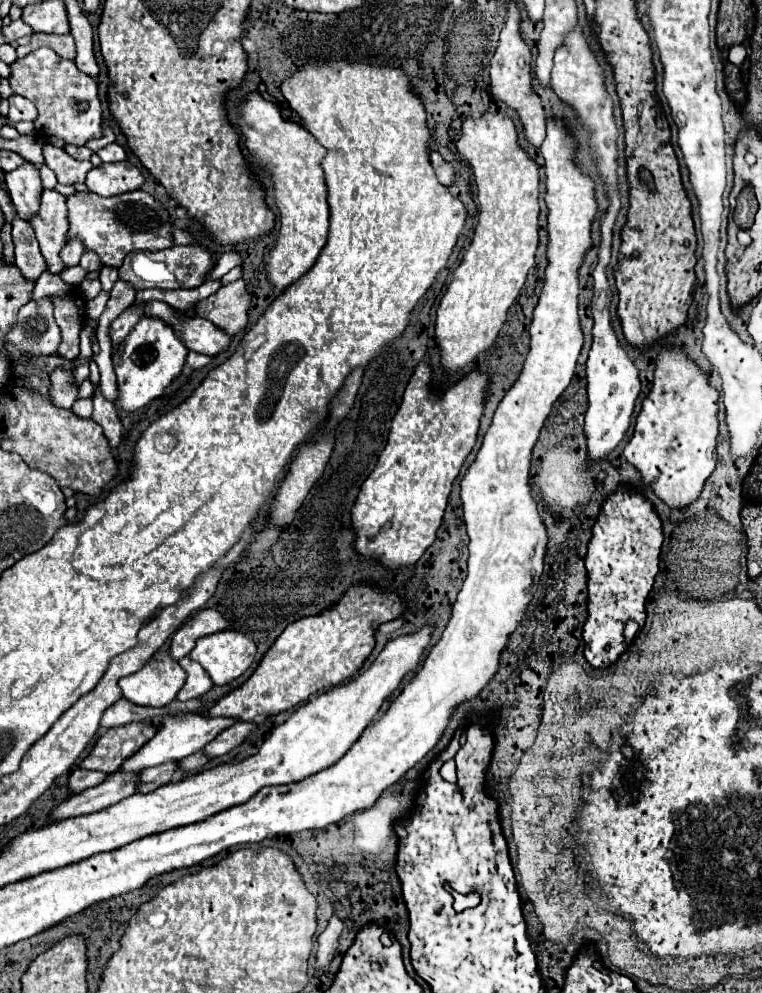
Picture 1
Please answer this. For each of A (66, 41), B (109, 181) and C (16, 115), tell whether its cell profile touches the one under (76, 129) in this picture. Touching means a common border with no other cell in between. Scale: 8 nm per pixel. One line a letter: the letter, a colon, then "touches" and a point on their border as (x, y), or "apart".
A: touches (51, 49)
B: apart
C: touches (32, 102)

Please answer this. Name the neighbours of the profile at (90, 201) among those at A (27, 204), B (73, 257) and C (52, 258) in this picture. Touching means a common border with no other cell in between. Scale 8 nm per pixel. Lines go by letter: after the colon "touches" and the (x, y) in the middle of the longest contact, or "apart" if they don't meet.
A: apart
B: touches (80, 240)
C: touches (67, 218)

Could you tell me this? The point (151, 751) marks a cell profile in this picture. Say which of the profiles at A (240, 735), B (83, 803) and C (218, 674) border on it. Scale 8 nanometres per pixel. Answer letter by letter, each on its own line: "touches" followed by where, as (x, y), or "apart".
A: touches (221, 731)
B: touches (129, 771)
C: apart

